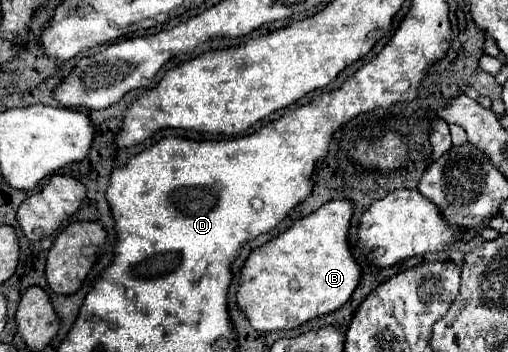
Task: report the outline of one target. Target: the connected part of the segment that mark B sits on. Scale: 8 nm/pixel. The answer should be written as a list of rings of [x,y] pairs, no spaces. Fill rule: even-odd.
[[[347,199],[329,201],[251,251],[239,271],[237,305],[255,331],[297,329],[309,319],[339,309],[351,297],[361,275],[347,247],[351,215],[353,207]]]

